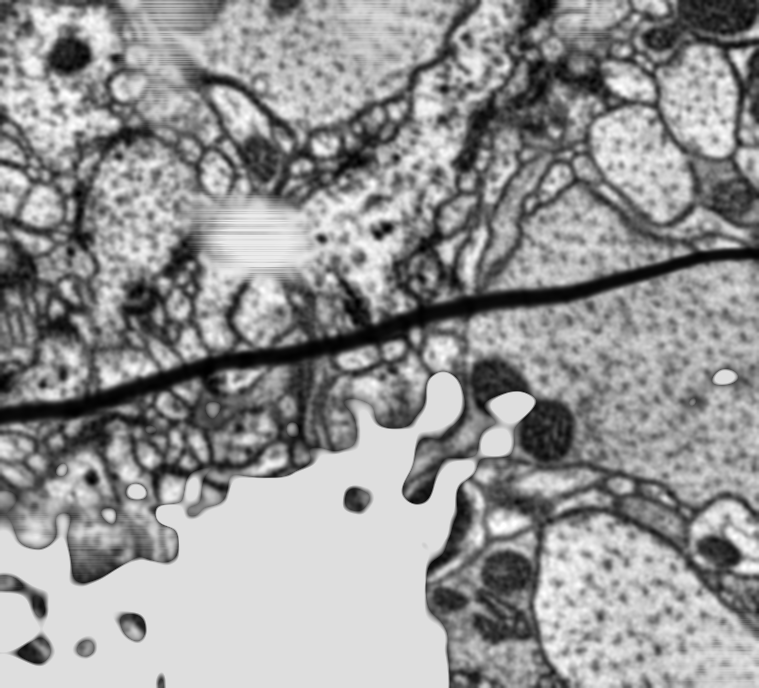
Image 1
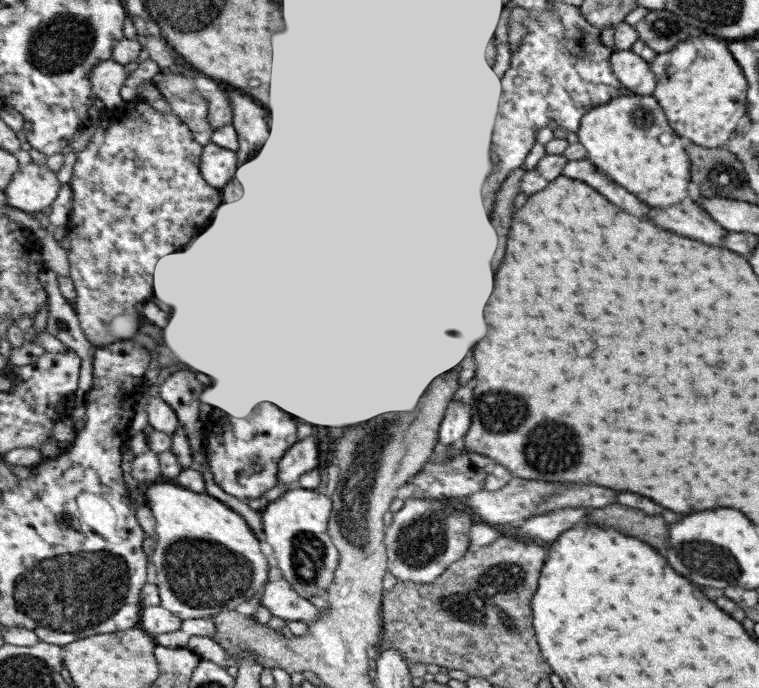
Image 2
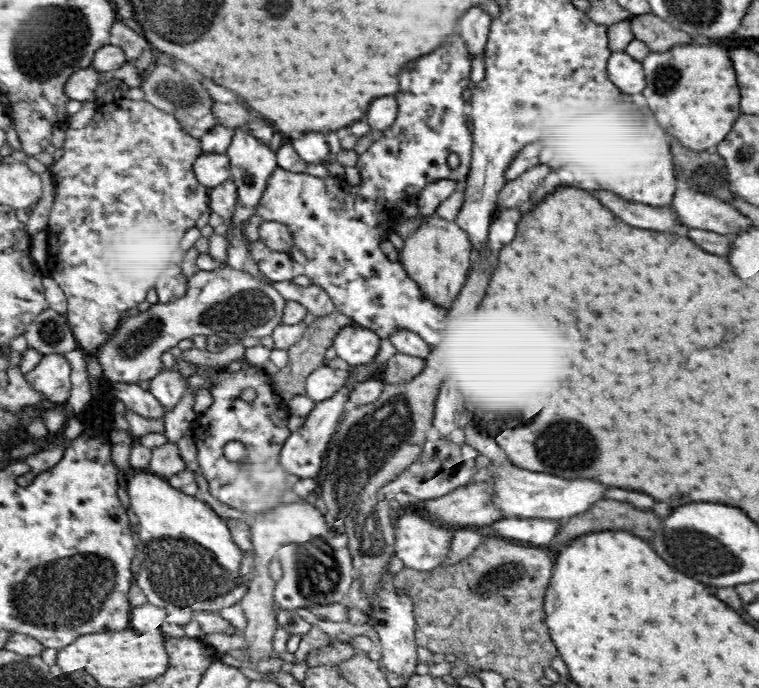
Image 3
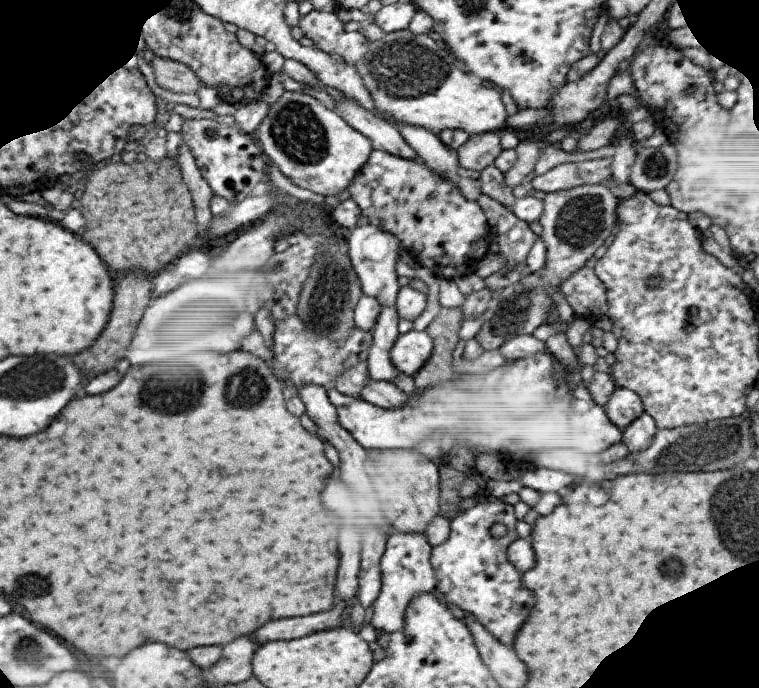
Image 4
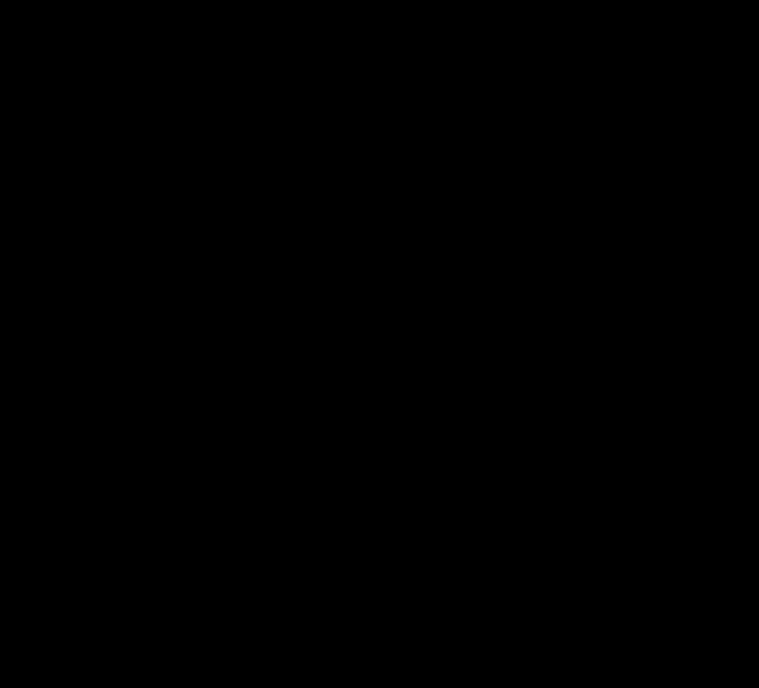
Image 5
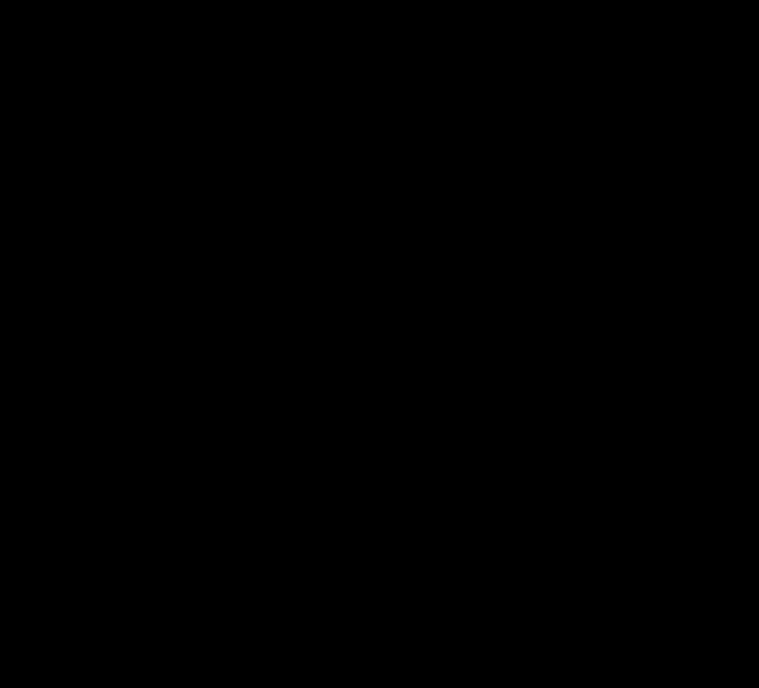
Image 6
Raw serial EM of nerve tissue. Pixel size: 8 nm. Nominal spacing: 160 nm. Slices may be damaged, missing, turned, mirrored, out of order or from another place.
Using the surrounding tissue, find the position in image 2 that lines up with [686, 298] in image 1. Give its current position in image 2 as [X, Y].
[689, 314]

